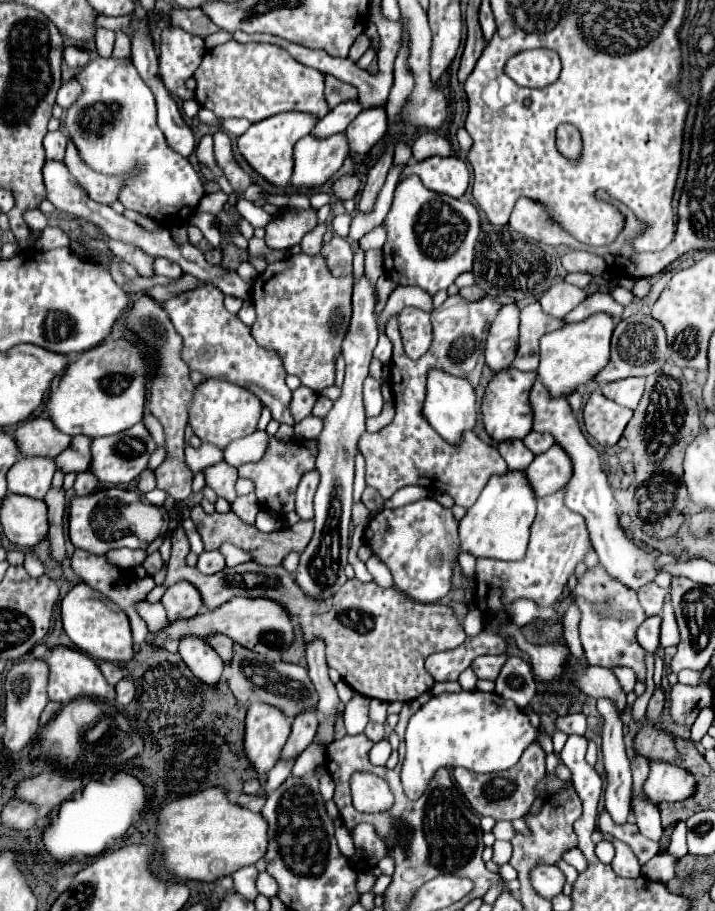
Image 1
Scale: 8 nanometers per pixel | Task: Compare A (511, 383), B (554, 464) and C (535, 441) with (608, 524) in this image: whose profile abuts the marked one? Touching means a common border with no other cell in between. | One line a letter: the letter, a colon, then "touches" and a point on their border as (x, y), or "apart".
A: touches (530, 404)
B: touches (569, 460)
C: touches (546, 433)

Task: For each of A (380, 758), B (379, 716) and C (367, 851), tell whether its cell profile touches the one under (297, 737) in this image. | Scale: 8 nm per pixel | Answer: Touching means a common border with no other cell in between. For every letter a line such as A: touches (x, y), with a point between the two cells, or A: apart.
A: apart
B: apart
C: apart

